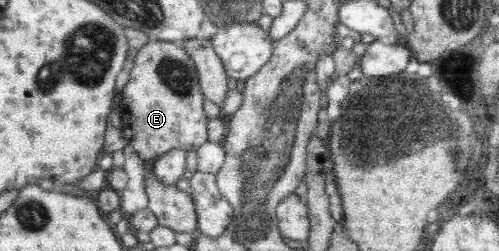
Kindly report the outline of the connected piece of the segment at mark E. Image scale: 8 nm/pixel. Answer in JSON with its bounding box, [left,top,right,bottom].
[118,39,208,163]

